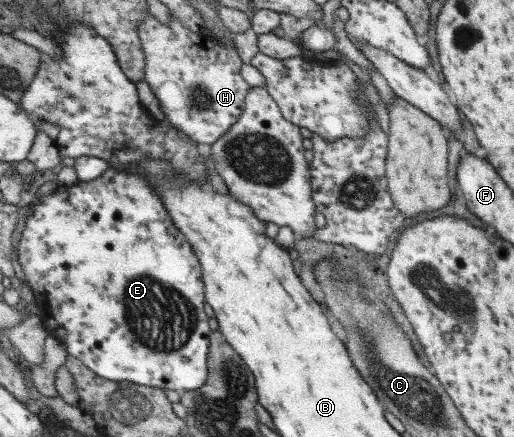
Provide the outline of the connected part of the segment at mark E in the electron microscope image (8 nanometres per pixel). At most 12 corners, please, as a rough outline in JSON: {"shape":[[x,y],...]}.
{"shape":[[146,175],[32,208],[18,261],[98,377],[210,378],[203,268]]}

